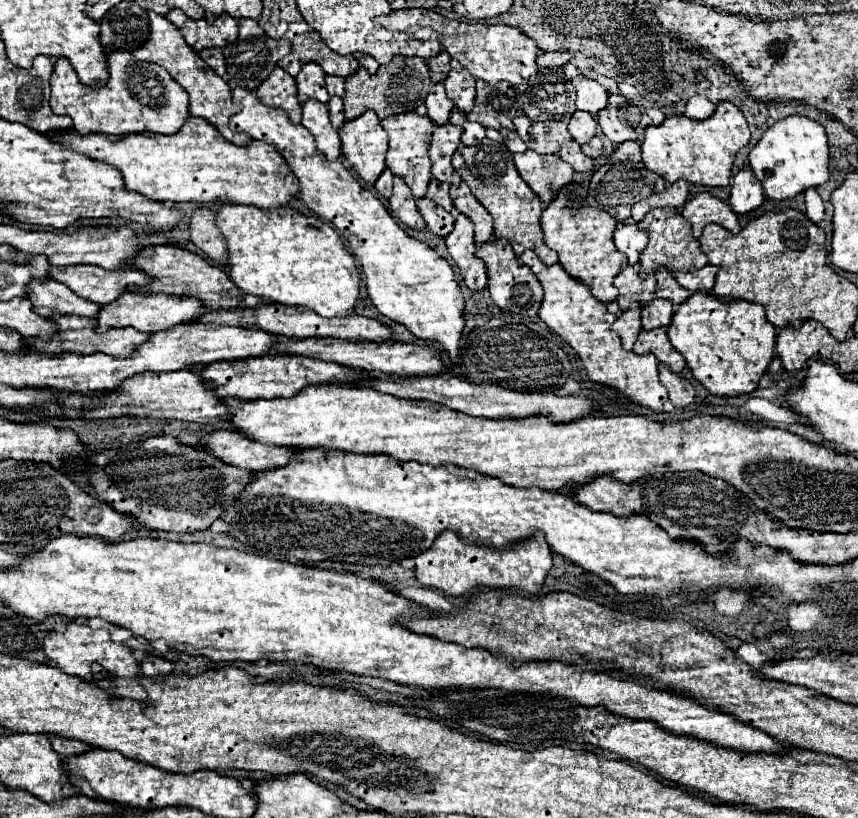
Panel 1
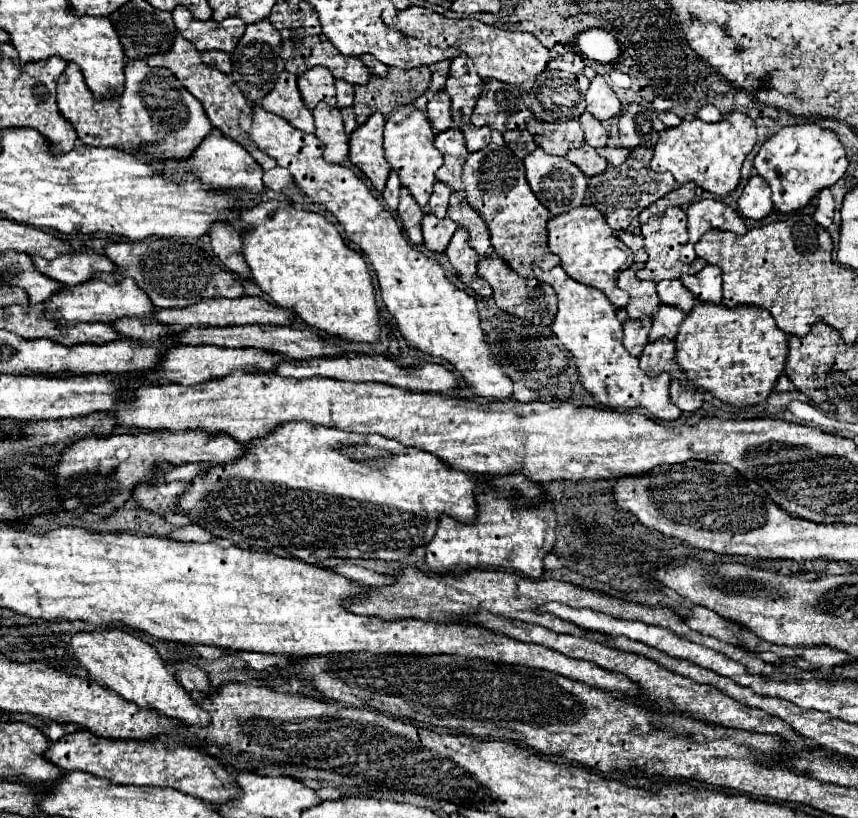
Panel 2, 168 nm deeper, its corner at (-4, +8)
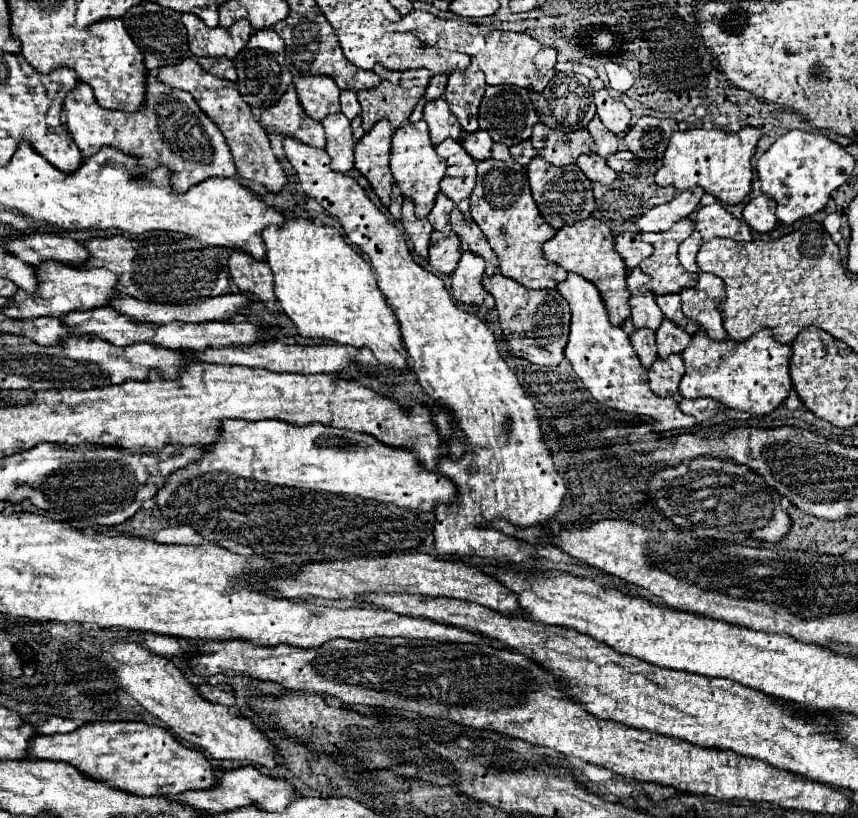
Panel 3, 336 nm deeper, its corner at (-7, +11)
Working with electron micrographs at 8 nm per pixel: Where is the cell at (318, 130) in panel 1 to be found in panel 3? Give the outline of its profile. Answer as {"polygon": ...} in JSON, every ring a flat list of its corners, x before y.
{"polygon":[[343,113,327,115,321,125,327,133,325,151,331,157,331,169,347,173,353,167,353,147,355,139,351,135,351,121]]}

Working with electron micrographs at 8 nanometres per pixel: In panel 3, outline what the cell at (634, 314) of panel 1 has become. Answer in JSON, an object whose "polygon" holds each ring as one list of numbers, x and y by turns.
{"polygon":[[635,329,631,333,631,345,641,359,643,367,649,367,657,359,657,343,655,343,655,331,651,329]]}

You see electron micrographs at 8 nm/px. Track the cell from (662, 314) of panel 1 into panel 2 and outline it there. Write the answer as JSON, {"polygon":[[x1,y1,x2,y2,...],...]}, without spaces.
{"polygon":[[660,306,652,320,650,342,656,342,660,338,674,340,678,336,682,320,684,320,684,314,680,314,680,310,672,310,672,306]]}

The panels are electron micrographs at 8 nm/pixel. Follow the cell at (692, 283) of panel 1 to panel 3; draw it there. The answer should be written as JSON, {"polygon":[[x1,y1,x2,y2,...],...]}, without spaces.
{"polygon":[[701,273,697,285,687,287,681,291,683,299,683,313,695,319,711,339,725,339,727,333,723,329,723,279,717,275]]}

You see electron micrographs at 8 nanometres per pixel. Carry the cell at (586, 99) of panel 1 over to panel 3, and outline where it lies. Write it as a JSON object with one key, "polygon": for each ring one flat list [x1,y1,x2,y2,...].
{"polygon":[[599,89,593,93,593,101,597,105,597,115,601,117,603,125,613,131,613,133,623,133,629,129,629,119,631,119,631,111,627,109,627,105,615,97,609,95,607,89]]}

